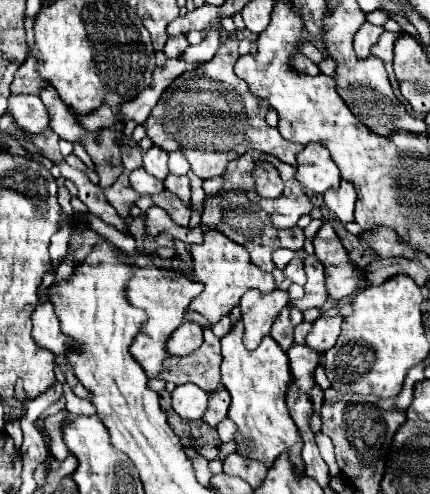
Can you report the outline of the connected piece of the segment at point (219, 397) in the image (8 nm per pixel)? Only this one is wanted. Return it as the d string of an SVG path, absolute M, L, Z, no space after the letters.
M221 386L221 392L213 392L209 394L209 408L203 416L203 420L209 424L209 426L217 426L223 418L227 418L227 408L229 408L229 392L225 392L225 388Z

